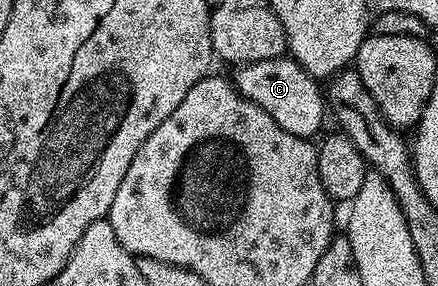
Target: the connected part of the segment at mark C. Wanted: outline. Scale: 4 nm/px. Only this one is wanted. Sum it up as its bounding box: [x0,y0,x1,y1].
[233,55,325,138]

